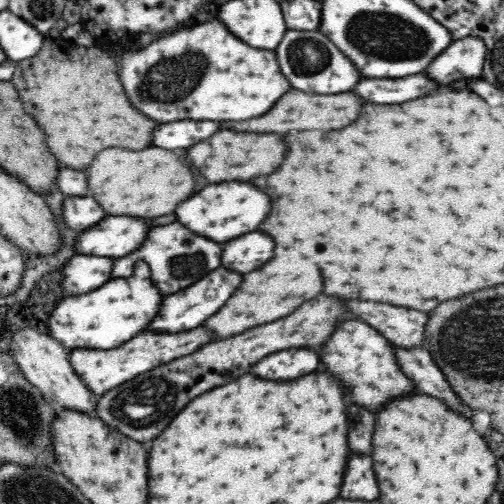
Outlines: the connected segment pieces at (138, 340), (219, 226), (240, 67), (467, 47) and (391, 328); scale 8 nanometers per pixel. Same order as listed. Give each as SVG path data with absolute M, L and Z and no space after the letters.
M200 326L200 328L188 330L188 332L180 332L180 334L140 334L140 336L132 338L130 342L126 342L118 348L112 348L112 350L71 349L69 359L82 382L99 398L120 384L136 378L138 374L148 372L164 362L172 362L180 356L192 354L196 350L200 350L202 346L206 346L208 342L212 342L212 334Z
M224 182L224 184L210 184L202 188L198 194L188 198L176 208L178 222L182 222L192 232L212 238L214 242L228 242L242 234L254 232L260 224L268 218L272 210L270 198L258 190L250 182Z
M218 14L208 22L194 23L194 26L182 29L152 41L147 47L131 52L131 39L121 44L100 44L103 50L115 48L122 54L116 64L120 64L120 80L126 88L126 94L132 104L146 116L156 122L174 122L174 120L250 120L264 116L286 92L292 90L286 76L280 72L278 56L270 50L256 50L244 44L232 34Z
M467 36L453 40L426 68L426 74L438 84L448 84L462 78L482 77L487 48L480 37Z
M348 302L350 312L366 320L378 333L384 335L395 346L404 348L426 347L424 330L428 316L418 310L396 308L390 304L374 304L374 302Z

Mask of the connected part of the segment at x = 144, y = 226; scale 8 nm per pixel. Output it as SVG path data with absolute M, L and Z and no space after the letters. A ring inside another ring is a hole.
M108 216L98 226L80 232L76 254L122 258L140 248L150 232L150 224L144 218Z

